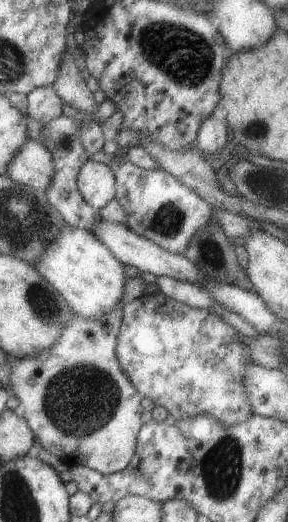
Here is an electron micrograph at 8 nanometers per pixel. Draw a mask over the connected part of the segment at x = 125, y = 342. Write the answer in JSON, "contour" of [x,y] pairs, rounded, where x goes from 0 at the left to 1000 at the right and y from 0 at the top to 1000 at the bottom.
{"contour":[[[559,557],[479,567],[472,573],[462,573],[424,586],[424,615],[399,657],[399,678],[417,707],[451,728],[451,734],[462,736],[490,762],[517,762],[517,766],[549,780],[566,780],[583,789],[583,795],[597,797],[608,805],[719,791],[747,805],[757,805],[767,814],[813,814],[878,793],[872,776],[861,772],[851,741],[840,734],[851,703],[878,695],[868,688],[868,678],[854,669],[854,663],[840,659],[840,651],[823,634],[809,630],[809,625],[795,623],[778,611],[767,611],[753,600],[726,596],[722,590],[663,588],[642,580],[608,577],[604,573],[573,567]]]}

